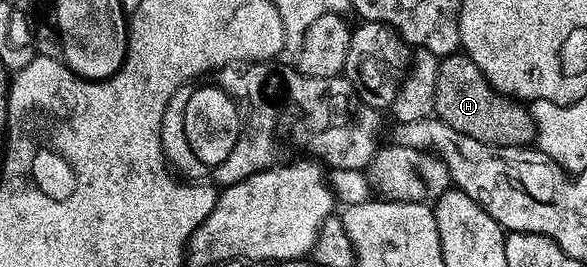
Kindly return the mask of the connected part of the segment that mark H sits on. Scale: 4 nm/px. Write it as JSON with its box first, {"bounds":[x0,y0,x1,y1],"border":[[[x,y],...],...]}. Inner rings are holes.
{"bounds":[434,54,536,148],"border":[[[463,54],[440,60],[434,116],[446,122],[446,126],[462,134],[470,134],[470,138],[478,138],[478,142],[483,144],[522,148],[531,145],[536,138],[536,124],[532,121],[531,111],[521,101],[497,90],[484,77],[482,70],[474,66],[472,59]]]}

